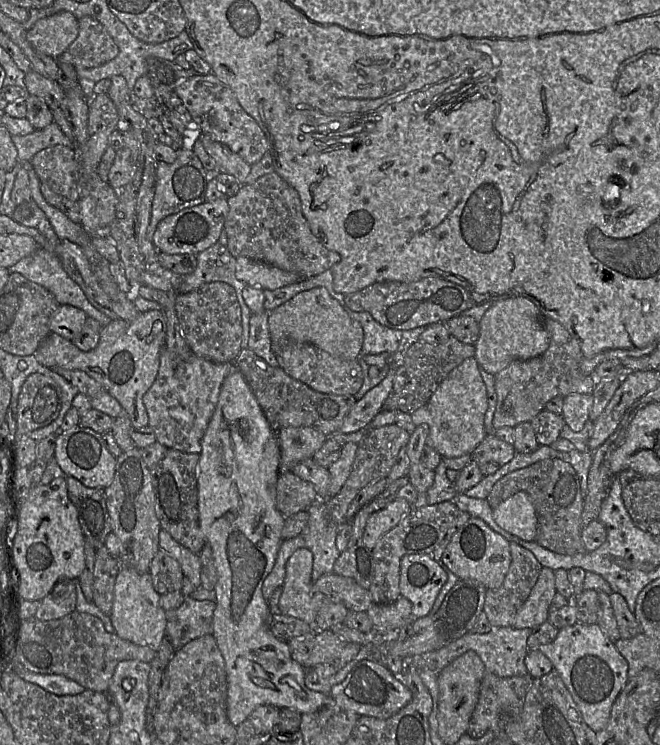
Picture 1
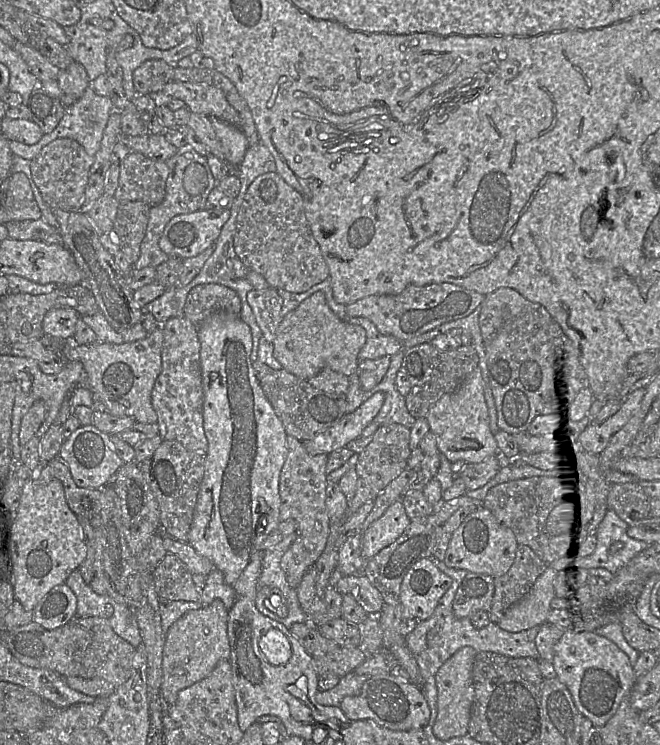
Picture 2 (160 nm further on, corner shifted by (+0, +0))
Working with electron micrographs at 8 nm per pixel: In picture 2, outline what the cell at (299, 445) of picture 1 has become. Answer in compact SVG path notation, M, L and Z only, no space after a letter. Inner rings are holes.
M289 435L288 447L289 453L280 474L280 519L282 521L294 520L296 522L297 529L295 532L297 533L297 538L282 557L281 566L289 585L296 589L304 574L315 564L324 551L330 533L331 520L326 507L326 487L328 483L326 466L328 462L328 455L309 454L302 441Z

